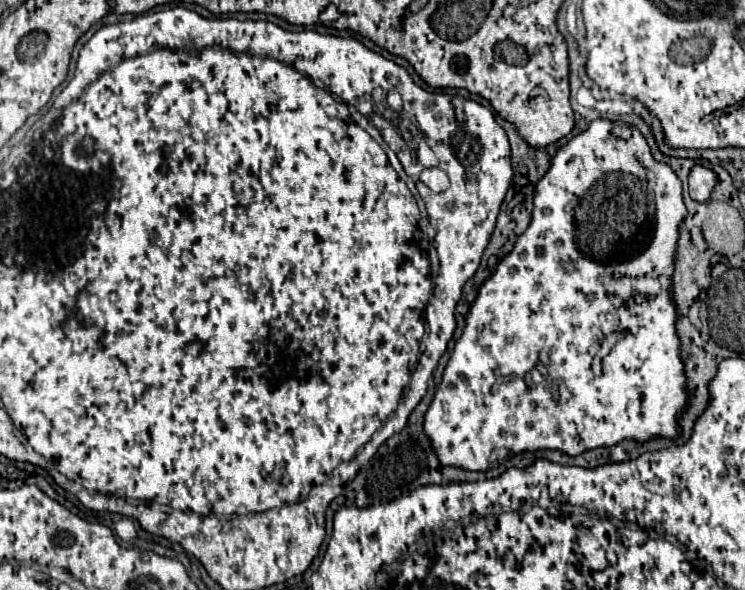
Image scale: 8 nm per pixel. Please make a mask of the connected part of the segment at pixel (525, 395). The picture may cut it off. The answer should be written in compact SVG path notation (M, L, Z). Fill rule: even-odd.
M596 119L590 123L590 127L584 133L580 133L578 137L568 141L568 145L558 149L556 157L552 159L548 173L542 177L542 181L536 187L534 213L532 213L532 221L530 221L528 229L520 235L514 249L500 261L496 273L482 285L480 295L472 303L470 313L466 315L466 329L464 329L462 337L456 341L456 347L454 347L454 351L446 363L446 373L442 375L442 383L440 383L440 387L434 395L434 401L432 401L432 405L426 413L426 419L424 419L424 431L430 437L442 465L454 465L454 467L462 467L468 471L480 471L480 469L488 469L490 455L496 455L502 449L512 451L512 453L526 451L526 449L530 449L530 451L560 449L568 455L580 455L580 453L596 449L596 447L616 445L622 439L648 441L652 437L676 437L678 435L676 419L688 407L688 401L686 401L686 393L684 393L684 381L686 381L684 363L680 359L680 349L678 349L680 339L676 335L678 313L676 313L676 307L672 305L672 299L670 299L672 289L670 289L668 281L670 281L670 275L674 271L678 225L680 225L682 217L686 217L686 205L682 201L682 183L666 163L658 163L652 159L650 147L636 127L632 127L632 137L628 141L616 139L612 135L612 129L614 129L612 121ZM602 273L614 273L618 277L622 277L622 275L630 275L630 277L654 275L662 281L662 295L660 297L644 297L644 299L636 297L636 299L632 299L630 305L624 305L618 297L610 297L610 293L604 289L602 279L600 279ZM614 331L626 331L626 339L618 341L616 349L612 349L612 353L604 359L602 377L596 377L592 373L592 357L600 349L600 345L604 343L604 337L614 333ZM542 351L546 351L546 353L564 351L564 383L568 389L568 399L564 399L564 401L558 399L556 391L552 389L548 379L538 369L538 361L540 361Z

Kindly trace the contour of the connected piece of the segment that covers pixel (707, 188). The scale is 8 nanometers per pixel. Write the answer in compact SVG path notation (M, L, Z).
M696 165L688 177L688 183L690 183L690 197L698 203L704 203L710 199L710 193L716 185L716 175L710 169Z

